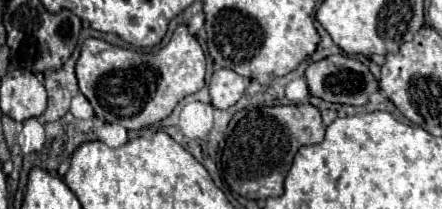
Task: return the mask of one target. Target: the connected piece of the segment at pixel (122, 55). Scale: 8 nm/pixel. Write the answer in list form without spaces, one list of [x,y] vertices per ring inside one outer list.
[[[178,26],[170,42],[156,54],[124,50],[88,38],[76,64],[80,92],[90,100],[96,116],[110,124],[118,122],[126,130],[142,130],[170,116],[182,98],[204,88],[204,70],[204,52],[186,26]]]

